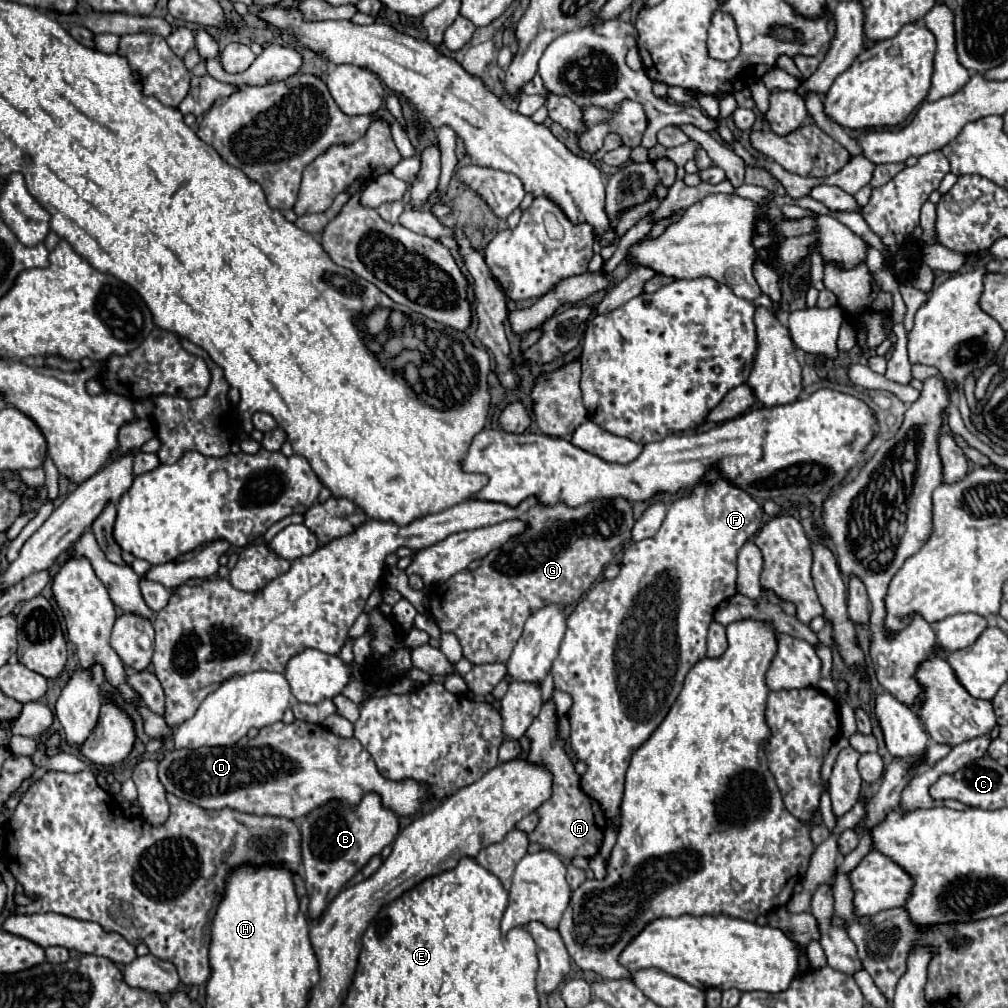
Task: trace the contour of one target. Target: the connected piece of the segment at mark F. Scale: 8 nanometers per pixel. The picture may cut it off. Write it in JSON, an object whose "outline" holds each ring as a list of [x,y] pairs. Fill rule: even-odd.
{"outline":[[[710,468],[690,494],[670,504],[658,536],[632,542],[620,560],[620,574],[614,580],[594,584],[566,618],[566,634],[560,644],[560,654],[554,660],[552,676],[556,688],[572,696],[572,708],[568,710],[572,730],[570,748],[586,764],[586,772],[580,776],[580,788],[600,804],[606,818],[612,820],[612,826],[616,826],[614,820],[620,816],[624,774],[630,758],[660,726],[676,702],[688,670],[706,656],[706,632],[714,616],[712,612],[720,602],[736,594],[736,558],[740,548],[758,534],[762,514],[760,504],[748,492]]]}

